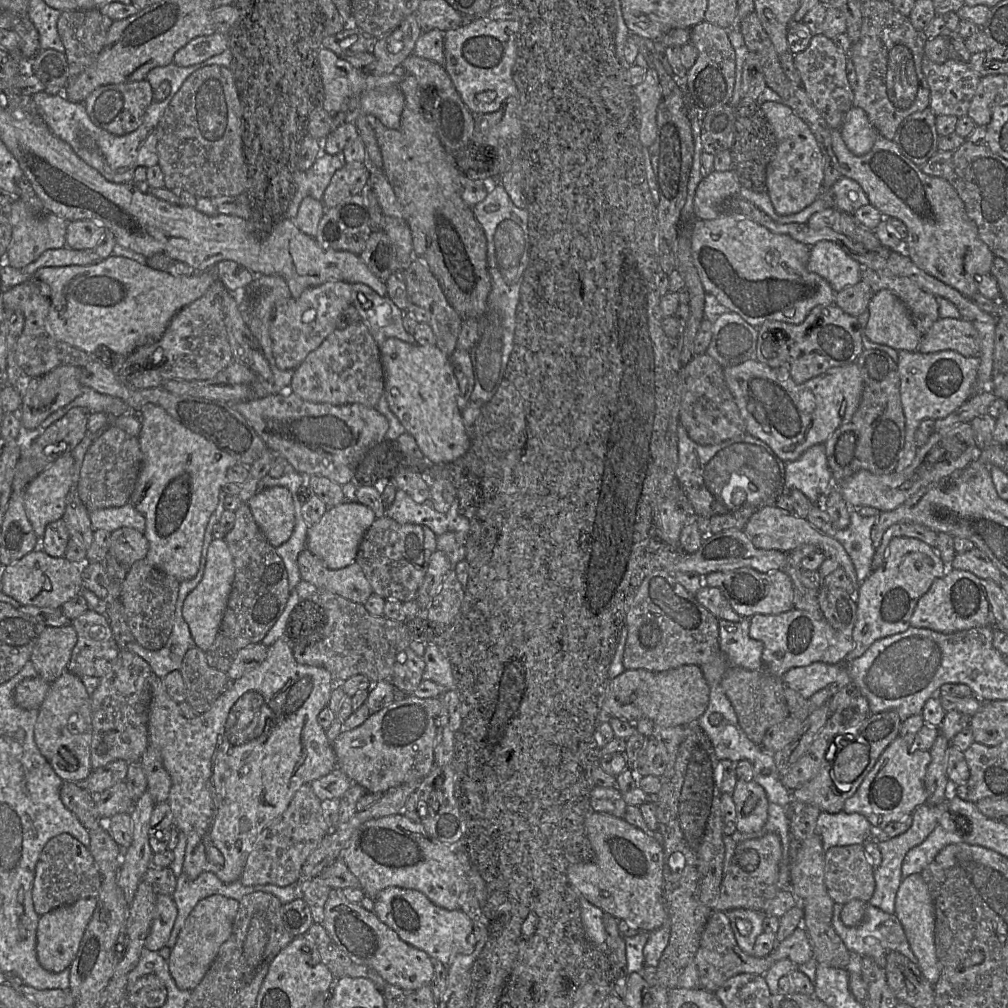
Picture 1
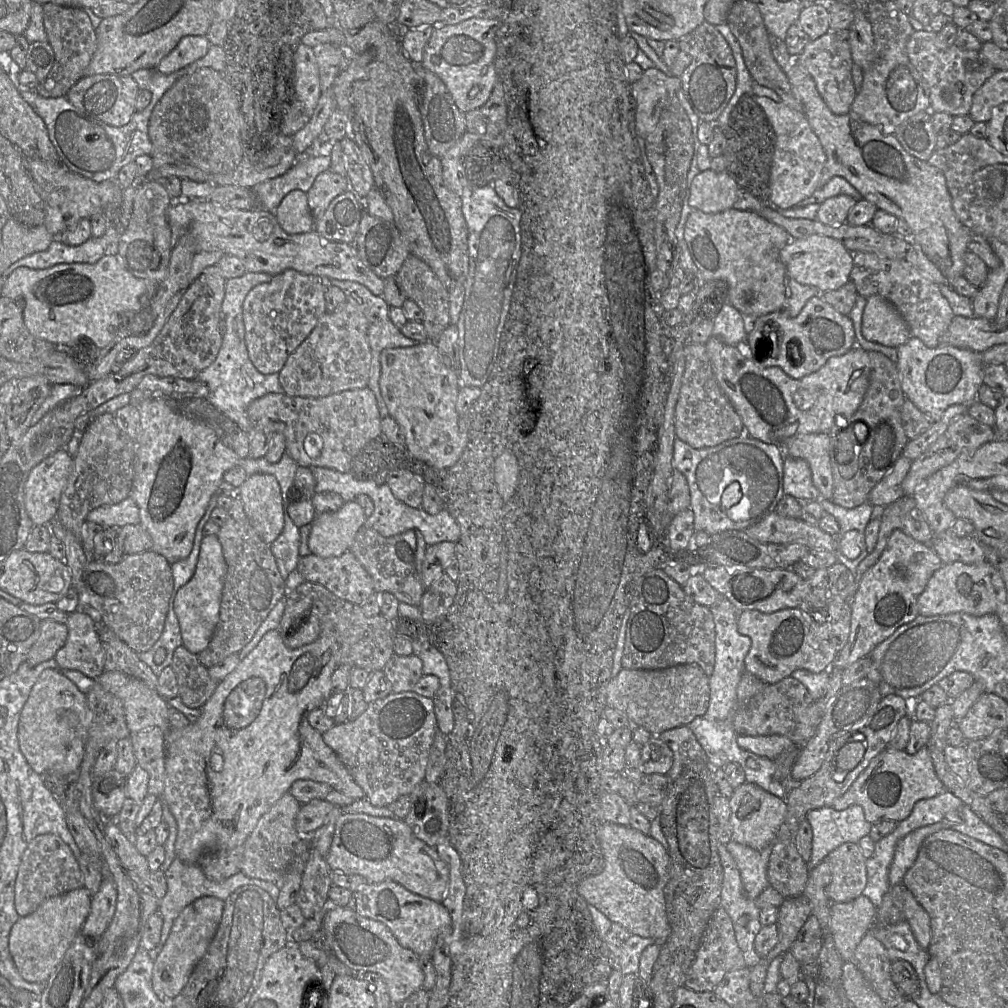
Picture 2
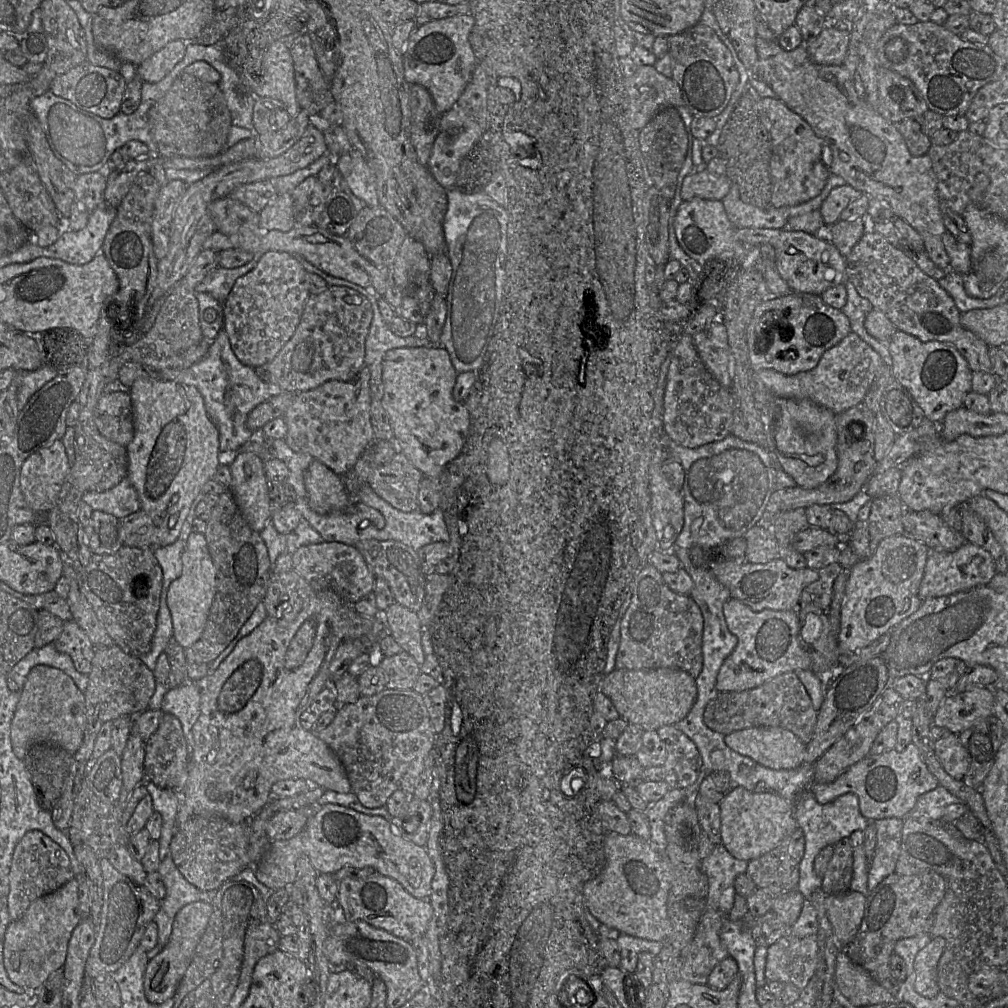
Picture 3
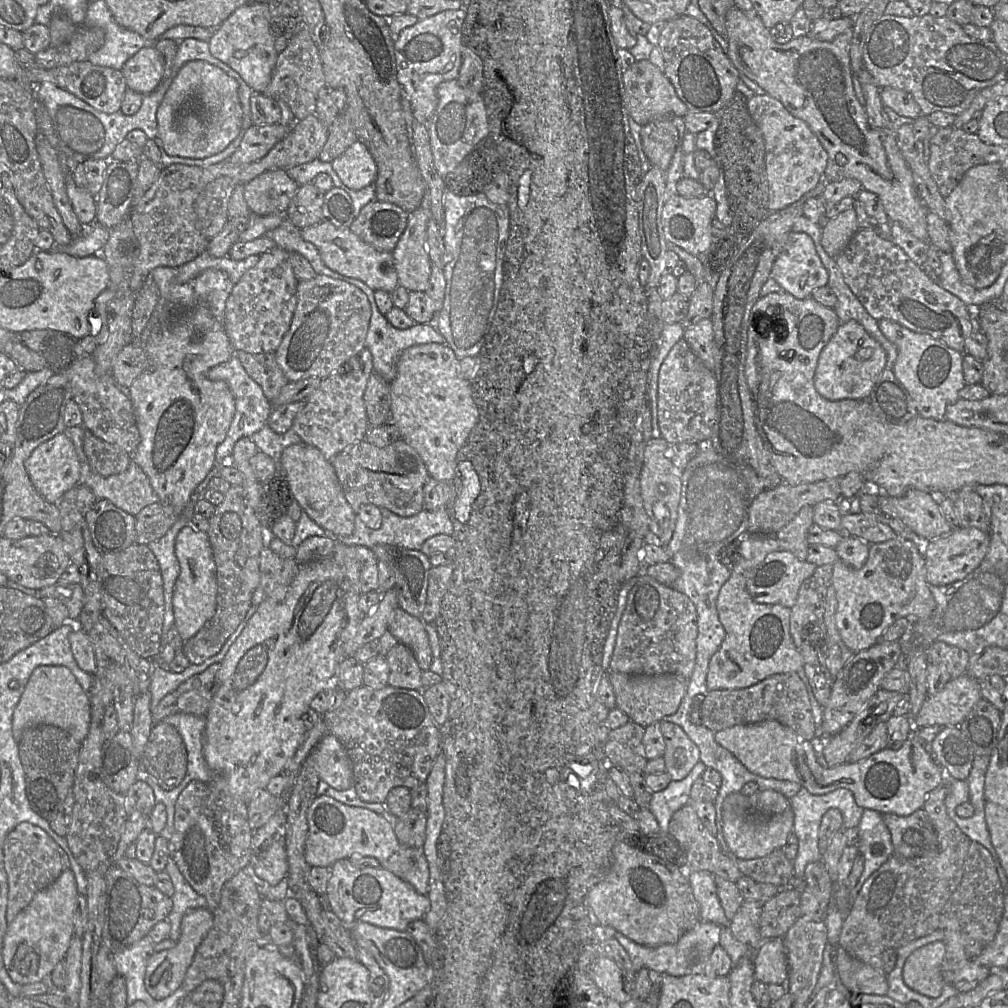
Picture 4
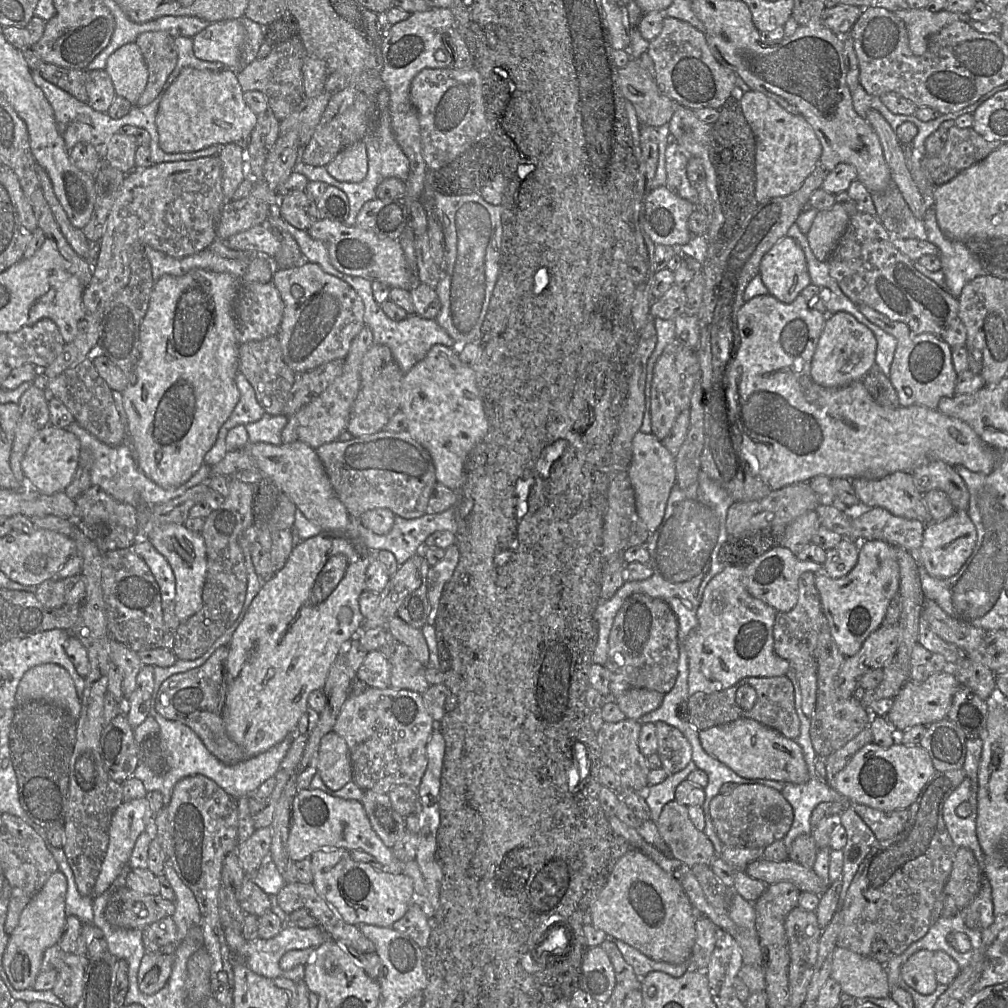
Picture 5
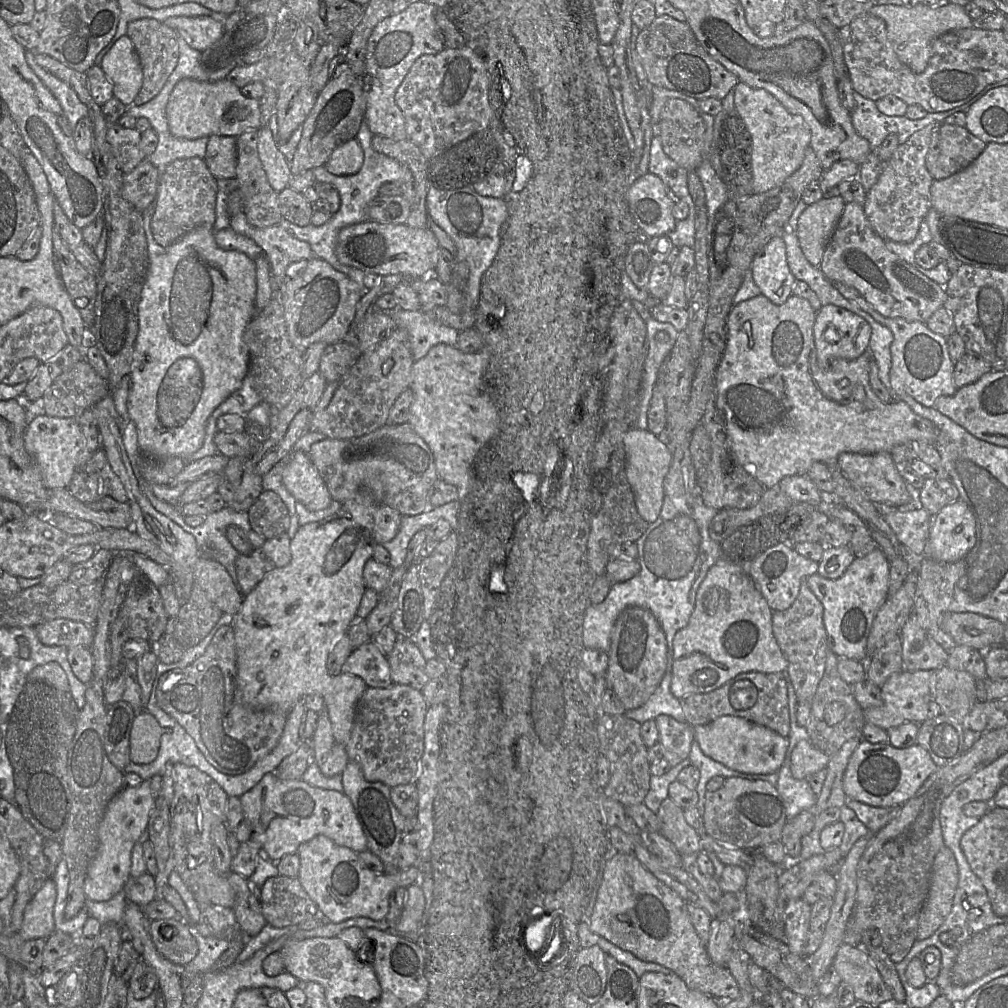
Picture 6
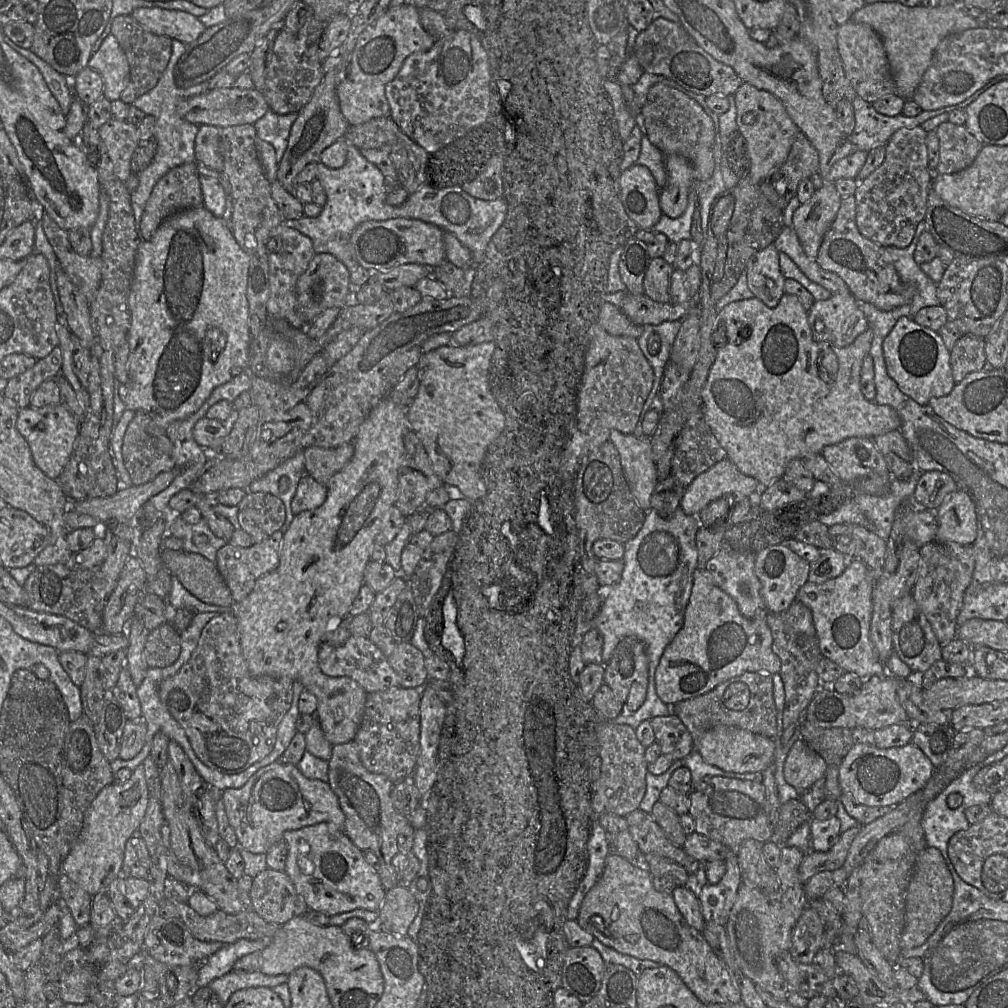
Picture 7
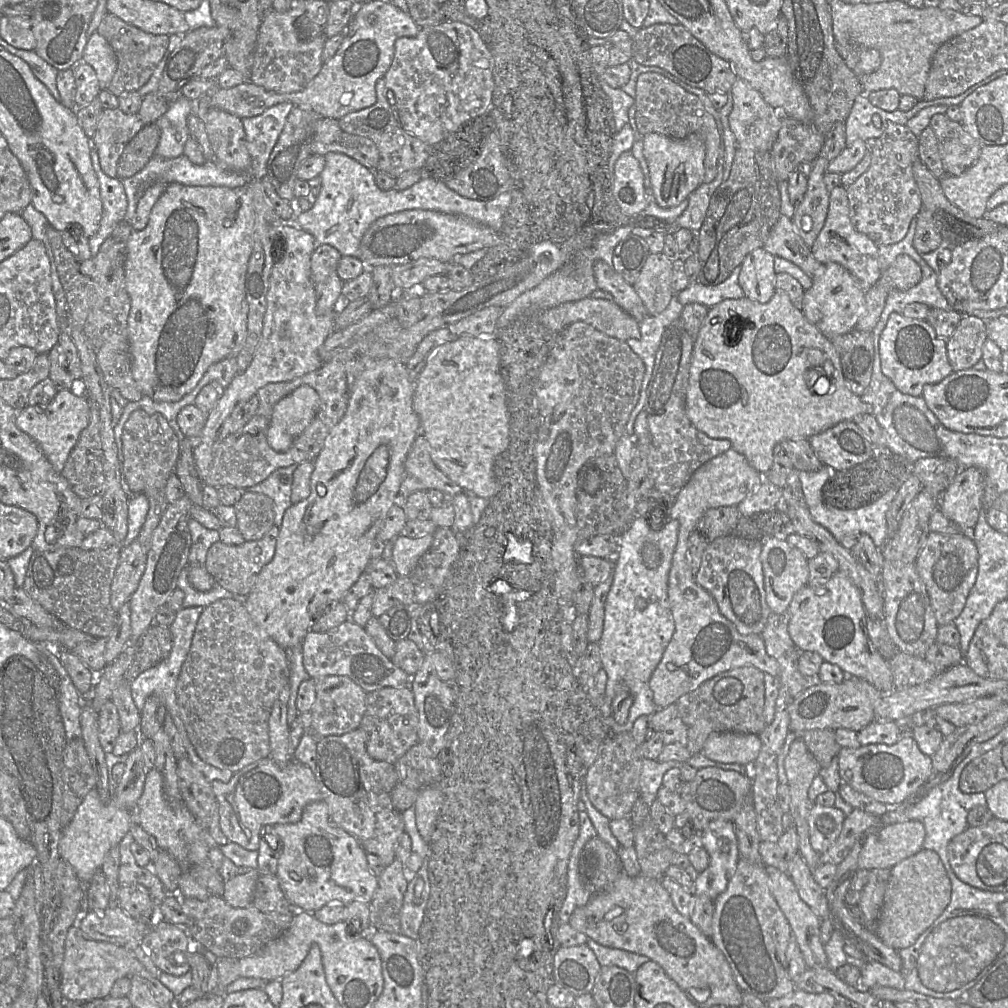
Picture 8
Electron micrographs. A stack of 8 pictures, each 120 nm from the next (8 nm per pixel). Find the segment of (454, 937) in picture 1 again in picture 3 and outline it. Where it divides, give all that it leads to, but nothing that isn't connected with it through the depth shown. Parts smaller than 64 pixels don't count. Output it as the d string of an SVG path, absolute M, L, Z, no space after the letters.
M380 873L366 878L346 877L340 880L338 909L345 920L364 920L410 941L425 936L433 916L429 900L413 896L396 879Z

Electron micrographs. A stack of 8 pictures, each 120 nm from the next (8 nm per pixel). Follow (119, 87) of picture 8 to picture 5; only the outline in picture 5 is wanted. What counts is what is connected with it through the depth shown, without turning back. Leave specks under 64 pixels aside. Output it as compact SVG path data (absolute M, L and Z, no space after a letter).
M162 31L143 32L134 43L139 47L148 70L145 90L134 104L143 107L161 92L176 66L178 52L174 37Z

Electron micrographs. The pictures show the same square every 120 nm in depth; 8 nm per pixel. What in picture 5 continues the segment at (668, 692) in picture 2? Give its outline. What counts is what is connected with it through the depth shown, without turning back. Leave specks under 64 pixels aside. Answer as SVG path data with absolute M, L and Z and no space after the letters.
M631 688L616 697L615 702L626 718L639 721L643 715L661 705L664 695L653 690Z

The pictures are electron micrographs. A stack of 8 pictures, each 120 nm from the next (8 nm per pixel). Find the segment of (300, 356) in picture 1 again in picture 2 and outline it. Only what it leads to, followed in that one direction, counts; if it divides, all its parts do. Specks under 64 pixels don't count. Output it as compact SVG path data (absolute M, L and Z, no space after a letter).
M287 269L273 275L271 281L254 287L243 304L245 342L254 366L263 374L279 373L289 357L308 339L319 318L326 313L325 294L334 284L326 276L308 275L294 269Z

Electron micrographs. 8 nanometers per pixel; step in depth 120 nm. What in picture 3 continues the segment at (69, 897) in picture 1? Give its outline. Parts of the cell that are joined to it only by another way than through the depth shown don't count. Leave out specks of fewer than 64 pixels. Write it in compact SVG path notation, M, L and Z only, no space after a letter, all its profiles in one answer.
M40 830L27 832L16 845L12 858L9 897L9 909L12 919L15 920L21 917L38 898L61 888L79 875L84 874L81 873L81 866L76 856L69 856L59 844Z

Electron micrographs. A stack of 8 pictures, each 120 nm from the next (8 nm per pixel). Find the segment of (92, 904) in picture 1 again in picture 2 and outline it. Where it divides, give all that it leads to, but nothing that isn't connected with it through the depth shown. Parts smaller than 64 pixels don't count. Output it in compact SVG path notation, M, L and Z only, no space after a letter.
M81 887L44 901L33 913L19 917L9 937L9 949L21 976L30 982L46 983L62 962L91 912L93 895Z

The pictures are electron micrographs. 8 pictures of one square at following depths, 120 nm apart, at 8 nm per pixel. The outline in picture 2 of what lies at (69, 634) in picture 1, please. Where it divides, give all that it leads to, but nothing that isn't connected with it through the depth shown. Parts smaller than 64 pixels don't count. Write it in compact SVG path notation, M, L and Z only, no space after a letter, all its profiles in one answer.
M44 619L41 634L30 649L26 662L39 664L55 657L57 651L64 646L68 637L68 626L65 623Z

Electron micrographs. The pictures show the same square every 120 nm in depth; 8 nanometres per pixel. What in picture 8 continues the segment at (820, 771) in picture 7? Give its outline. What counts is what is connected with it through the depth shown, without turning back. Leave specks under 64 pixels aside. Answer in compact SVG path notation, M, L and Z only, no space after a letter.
M801 737L796 738L785 759L785 773L791 796L790 813L799 838L799 853L811 870L820 865L821 854L817 853L810 843L808 816L812 802L808 791L821 769L804 740Z

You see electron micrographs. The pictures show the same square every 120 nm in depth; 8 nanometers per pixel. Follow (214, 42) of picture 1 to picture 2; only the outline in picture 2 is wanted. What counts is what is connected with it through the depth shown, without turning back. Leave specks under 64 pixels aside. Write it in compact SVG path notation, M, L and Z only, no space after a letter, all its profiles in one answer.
M208 34L190 35L159 64L160 72L174 72L205 57L213 40Z

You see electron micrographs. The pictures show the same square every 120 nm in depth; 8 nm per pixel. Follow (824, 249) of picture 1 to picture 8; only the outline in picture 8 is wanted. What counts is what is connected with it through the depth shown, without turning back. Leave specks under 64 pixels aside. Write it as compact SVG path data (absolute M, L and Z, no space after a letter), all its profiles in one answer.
M763 247L745 257L738 278L745 297L759 303L771 300L777 289L774 259Z

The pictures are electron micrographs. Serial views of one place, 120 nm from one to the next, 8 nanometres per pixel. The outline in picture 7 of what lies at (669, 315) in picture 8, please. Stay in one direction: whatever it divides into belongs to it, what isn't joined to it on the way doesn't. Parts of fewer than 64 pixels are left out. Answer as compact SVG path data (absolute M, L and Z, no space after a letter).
M675 320L659 325L645 325L642 335L638 338L638 345L654 371L654 390L659 391L664 369L681 323L680 320Z

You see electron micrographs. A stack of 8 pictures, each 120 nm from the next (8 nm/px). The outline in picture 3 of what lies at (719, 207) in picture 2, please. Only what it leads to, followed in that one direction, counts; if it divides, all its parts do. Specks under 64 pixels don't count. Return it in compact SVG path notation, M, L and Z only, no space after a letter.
M706 170L693 172L682 182L681 196L683 201L693 198L720 200L729 193L733 182L727 177L714 177Z

